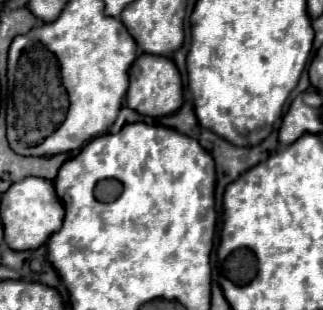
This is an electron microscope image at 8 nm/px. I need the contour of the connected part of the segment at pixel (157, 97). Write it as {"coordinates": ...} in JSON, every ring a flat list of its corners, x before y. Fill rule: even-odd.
{"coordinates":[[141,56,129,70,129,90,127,90,127,106,145,116,167,116,181,108,181,76,177,66,167,56]]}

